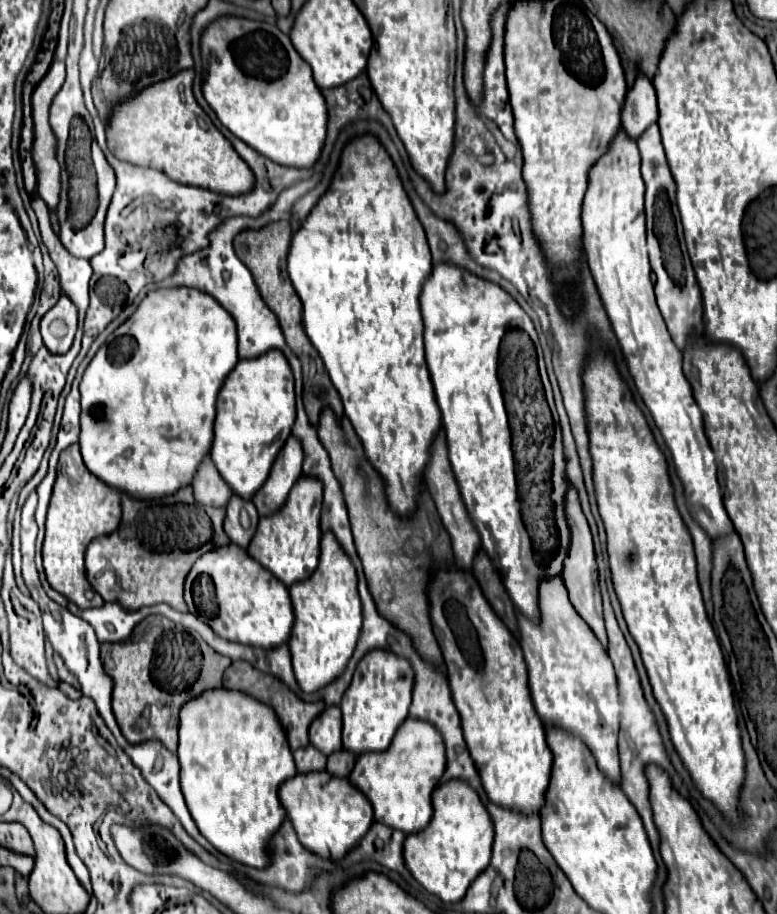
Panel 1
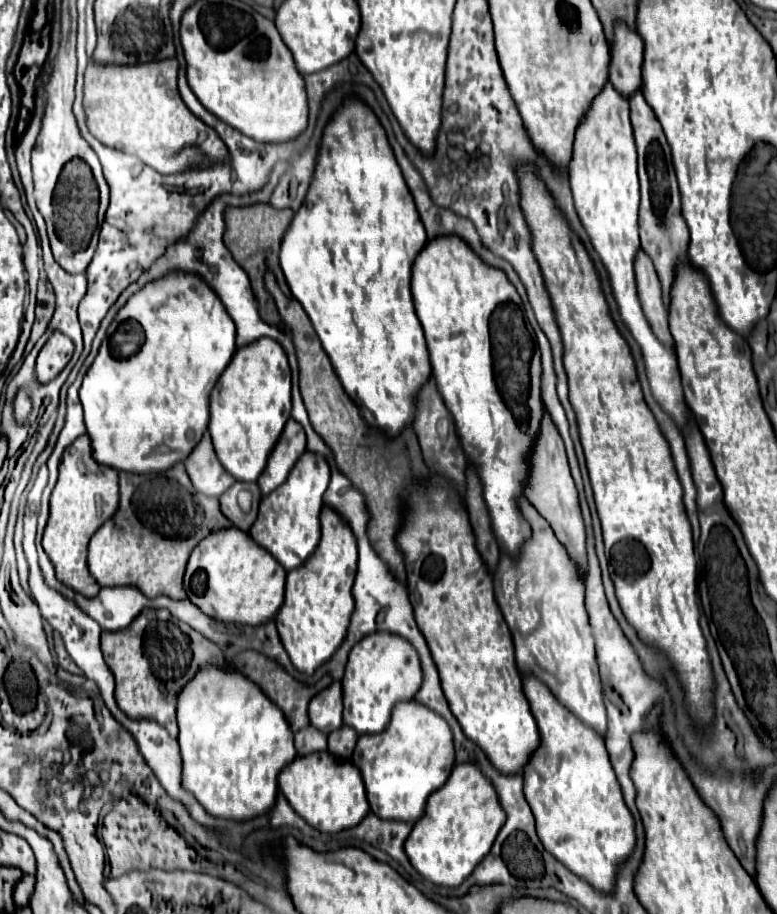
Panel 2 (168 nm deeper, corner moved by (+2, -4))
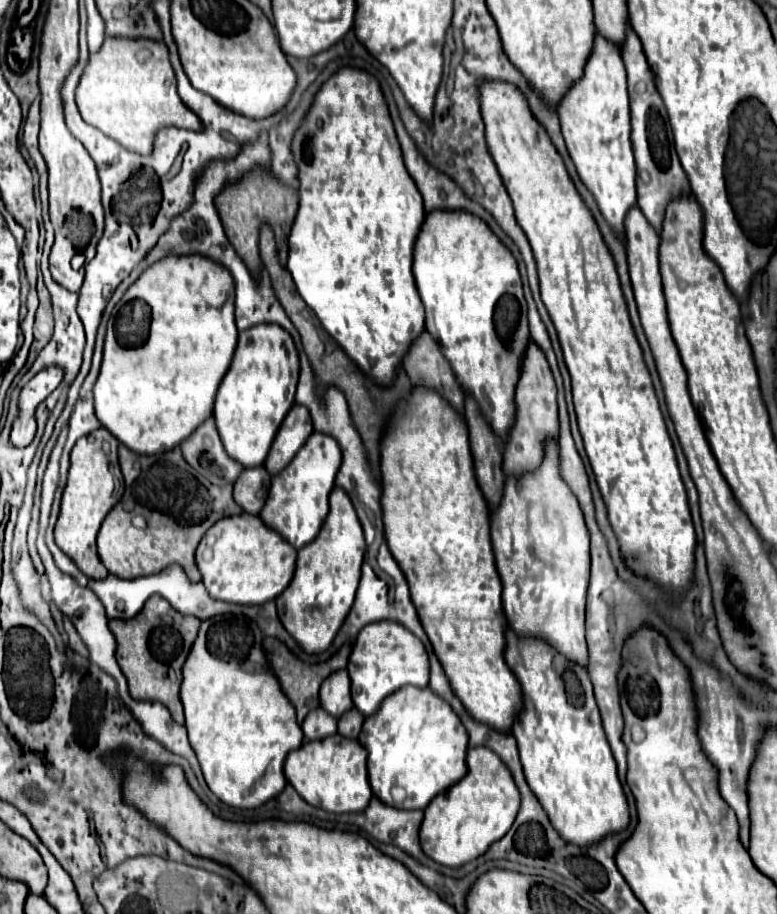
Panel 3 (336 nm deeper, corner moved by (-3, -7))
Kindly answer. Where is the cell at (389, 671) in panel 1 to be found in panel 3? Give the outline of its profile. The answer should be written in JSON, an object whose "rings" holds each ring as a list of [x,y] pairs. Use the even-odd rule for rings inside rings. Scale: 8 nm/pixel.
{"rings":[[[372,622],[358,632],[348,660],[348,674],[352,680],[354,706],[364,714],[372,716],[382,700],[398,688],[412,684],[418,688],[428,686],[428,652],[410,630],[398,626],[398,622]]]}

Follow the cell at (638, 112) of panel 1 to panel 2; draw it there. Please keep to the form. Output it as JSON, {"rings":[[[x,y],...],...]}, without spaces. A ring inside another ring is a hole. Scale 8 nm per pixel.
{"rings":[[[617,23],[615,45],[611,49],[609,81],[625,99],[629,99],[629,97],[633,97],[633,93],[641,91],[643,53],[645,53],[643,39],[639,35],[635,35],[625,23]]]}

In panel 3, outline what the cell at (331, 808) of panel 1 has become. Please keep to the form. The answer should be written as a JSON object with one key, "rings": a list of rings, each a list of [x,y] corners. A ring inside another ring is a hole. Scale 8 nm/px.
{"rings":[[[340,734],[322,738],[322,742],[304,742],[298,750],[292,750],[284,762],[284,776],[308,804],[328,812],[362,812],[372,798],[366,774],[366,750],[358,740],[340,740]]]}

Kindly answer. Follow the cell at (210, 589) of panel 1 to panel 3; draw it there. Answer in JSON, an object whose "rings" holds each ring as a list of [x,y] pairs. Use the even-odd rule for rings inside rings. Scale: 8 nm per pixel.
{"rings":[[[242,512],[222,518],[204,534],[196,550],[196,562],[212,598],[234,604],[264,604],[274,600],[290,584],[296,550],[280,534],[266,528],[262,518]]]}

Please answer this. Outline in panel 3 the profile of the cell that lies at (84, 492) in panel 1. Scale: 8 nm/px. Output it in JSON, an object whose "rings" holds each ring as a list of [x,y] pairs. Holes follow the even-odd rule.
{"rings":[[[106,428],[94,430],[94,434],[82,436],[70,454],[70,472],[68,472],[68,484],[64,488],[62,496],[62,508],[60,516],[54,528],[56,544],[64,554],[68,554],[76,566],[90,578],[106,578],[108,570],[104,568],[98,552],[96,552],[96,534],[100,530],[102,520],[106,514],[116,506],[120,500],[120,492],[116,492],[114,474],[110,470],[108,452],[104,448],[104,442],[110,442],[112,436]]]}

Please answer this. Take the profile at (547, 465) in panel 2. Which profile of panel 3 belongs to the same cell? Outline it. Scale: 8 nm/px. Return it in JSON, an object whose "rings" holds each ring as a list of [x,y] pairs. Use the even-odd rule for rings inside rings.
{"rings":[[[530,340],[530,346],[526,346],[526,358],[522,358],[522,374],[518,378],[514,402],[516,402],[516,422],[510,428],[504,446],[504,472],[524,474],[540,466],[544,456],[544,440],[558,438],[556,386],[546,354],[534,340]]]}

